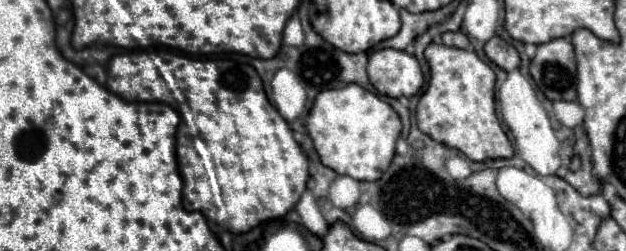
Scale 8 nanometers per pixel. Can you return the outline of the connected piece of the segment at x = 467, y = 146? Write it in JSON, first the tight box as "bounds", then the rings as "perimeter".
{"bounds":[416,43,514,161],"perimeter":[[[430,43],[424,51],[430,65],[430,85],[420,97],[416,117],[422,133],[446,147],[458,149],[472,161],[508,159],[514,149],[500,127],[494,109],[494,83],[496,75],[474,51]]]}

